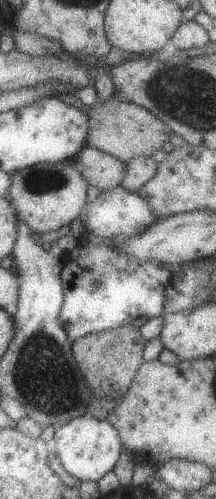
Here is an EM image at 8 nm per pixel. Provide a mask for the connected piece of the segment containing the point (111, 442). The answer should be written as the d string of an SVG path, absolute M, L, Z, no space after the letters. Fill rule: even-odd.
M85 413L55 431L52 441L56 455L65 471L79 480L98 482L115 469L123 455L124 441L121 432L109 421Z

